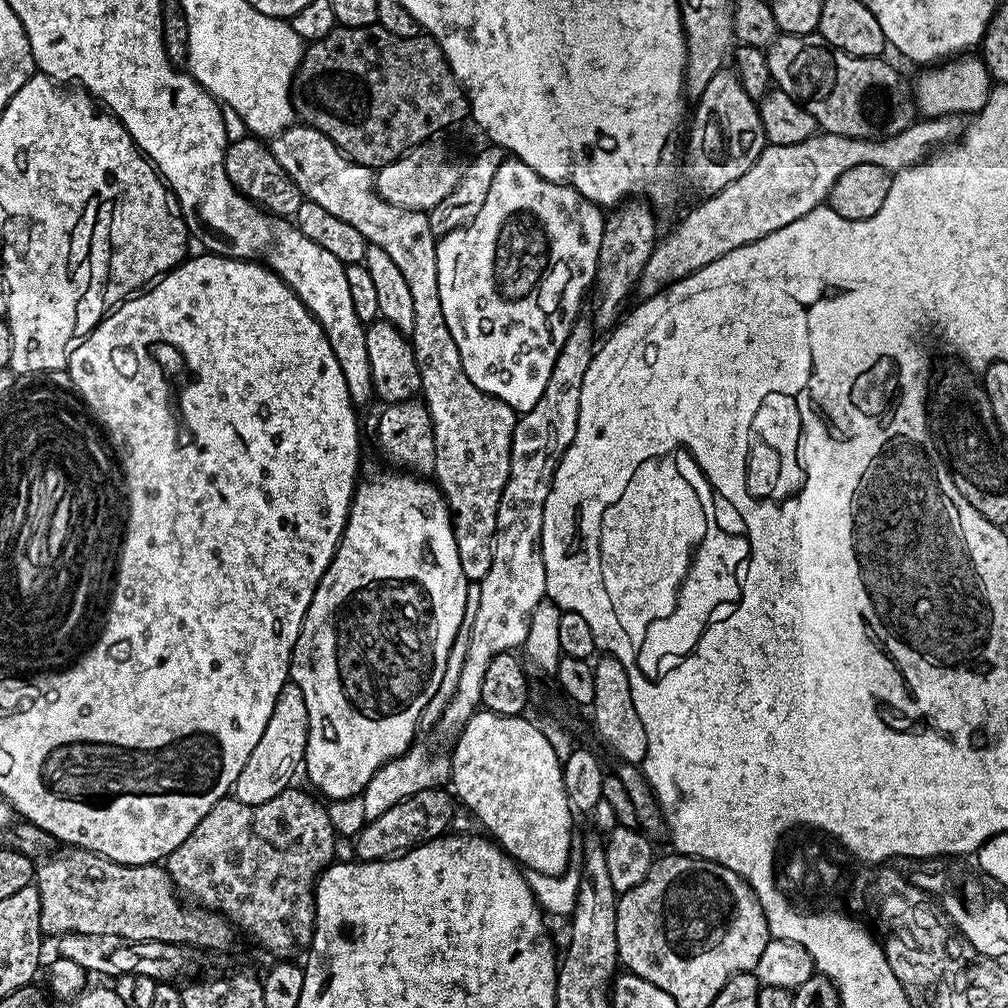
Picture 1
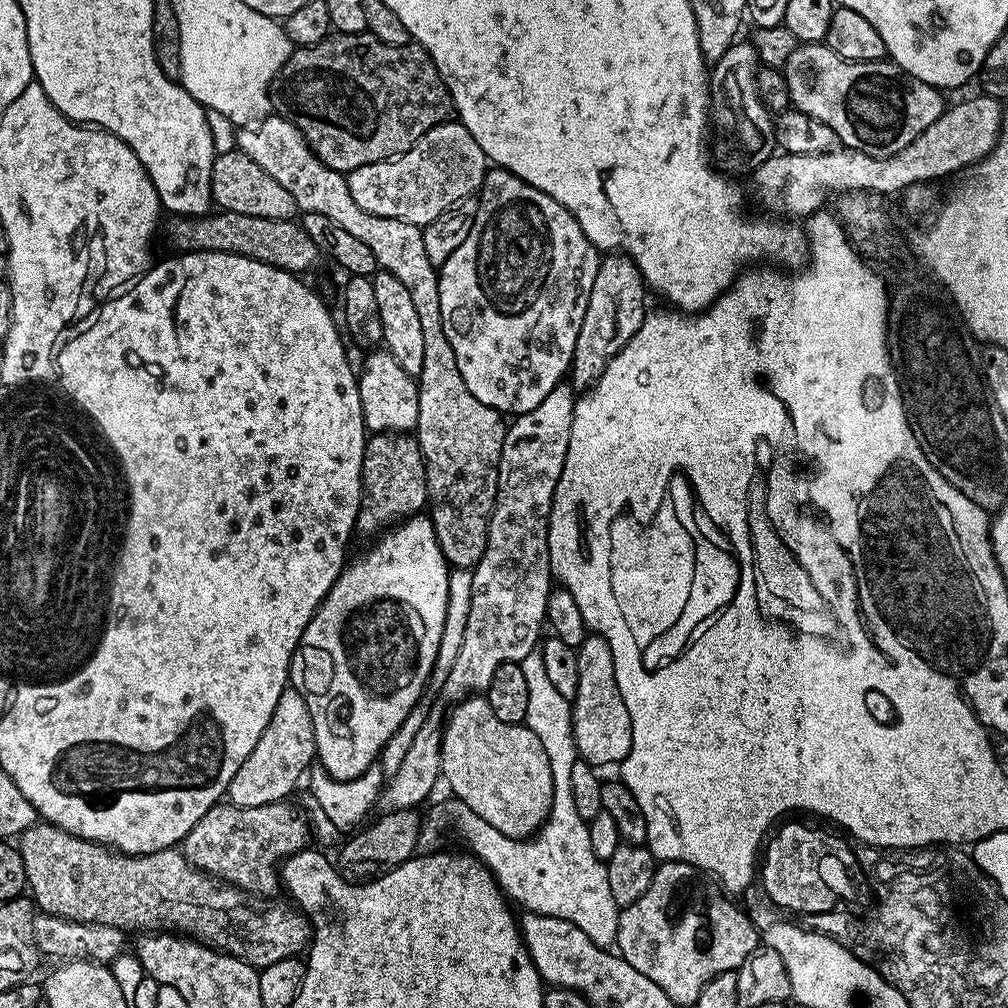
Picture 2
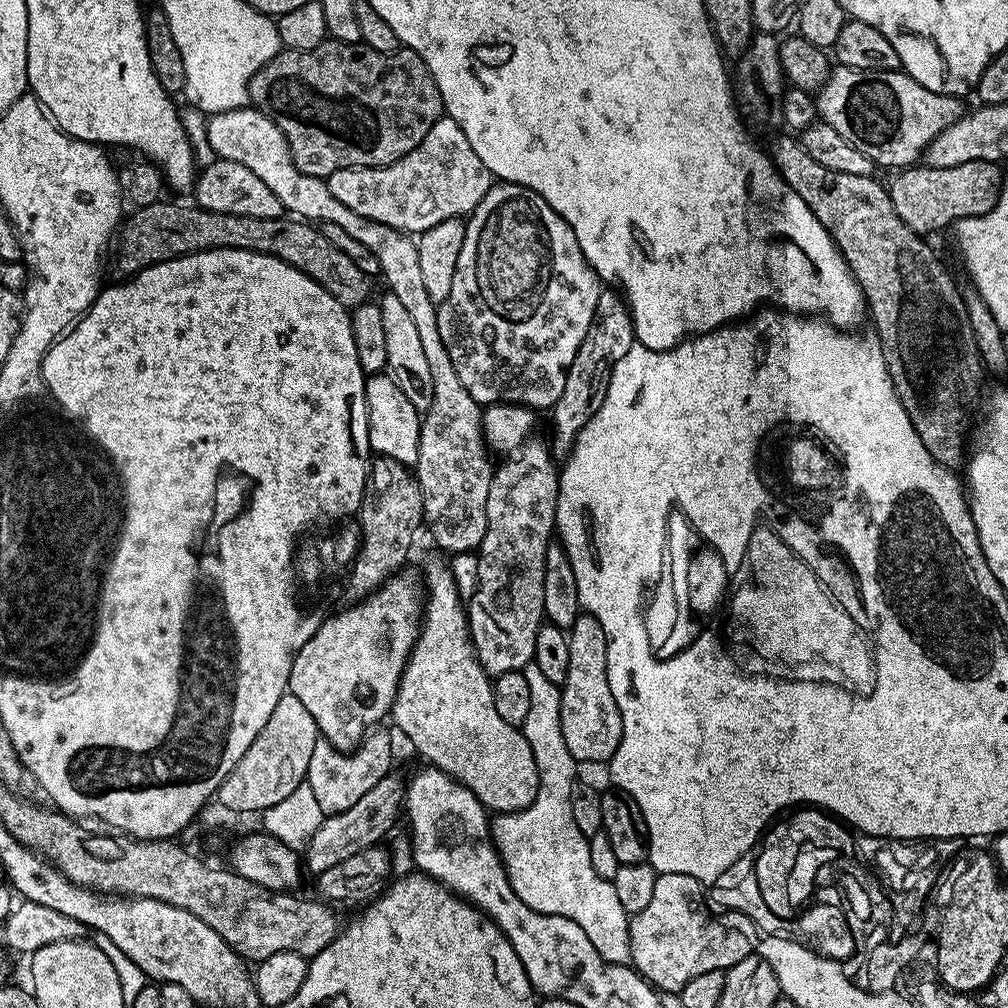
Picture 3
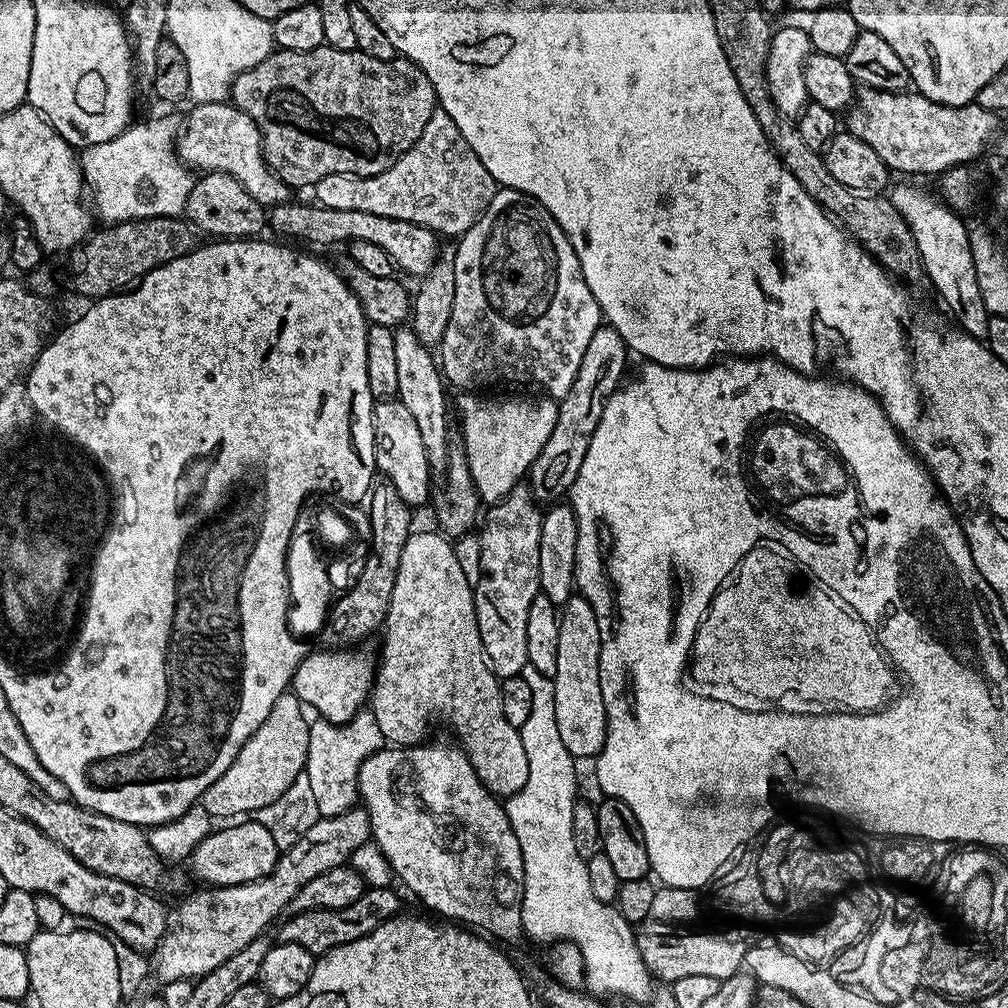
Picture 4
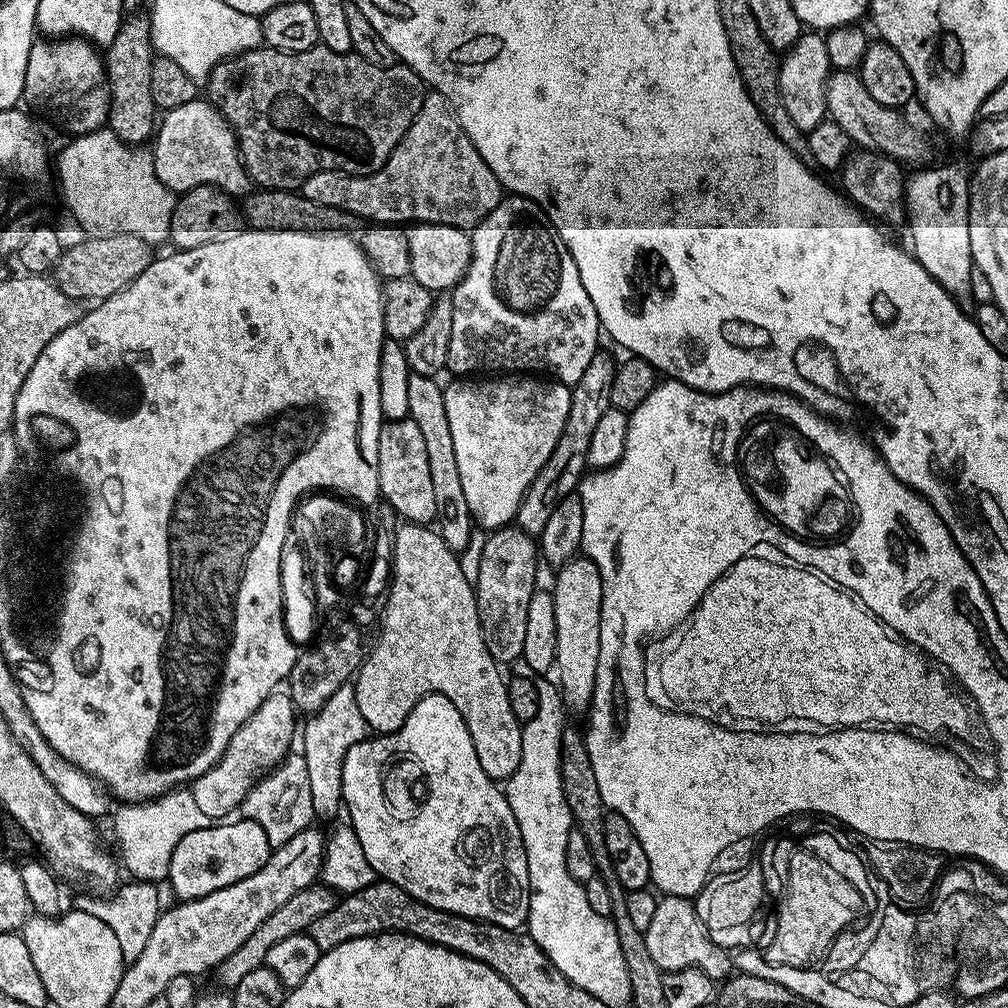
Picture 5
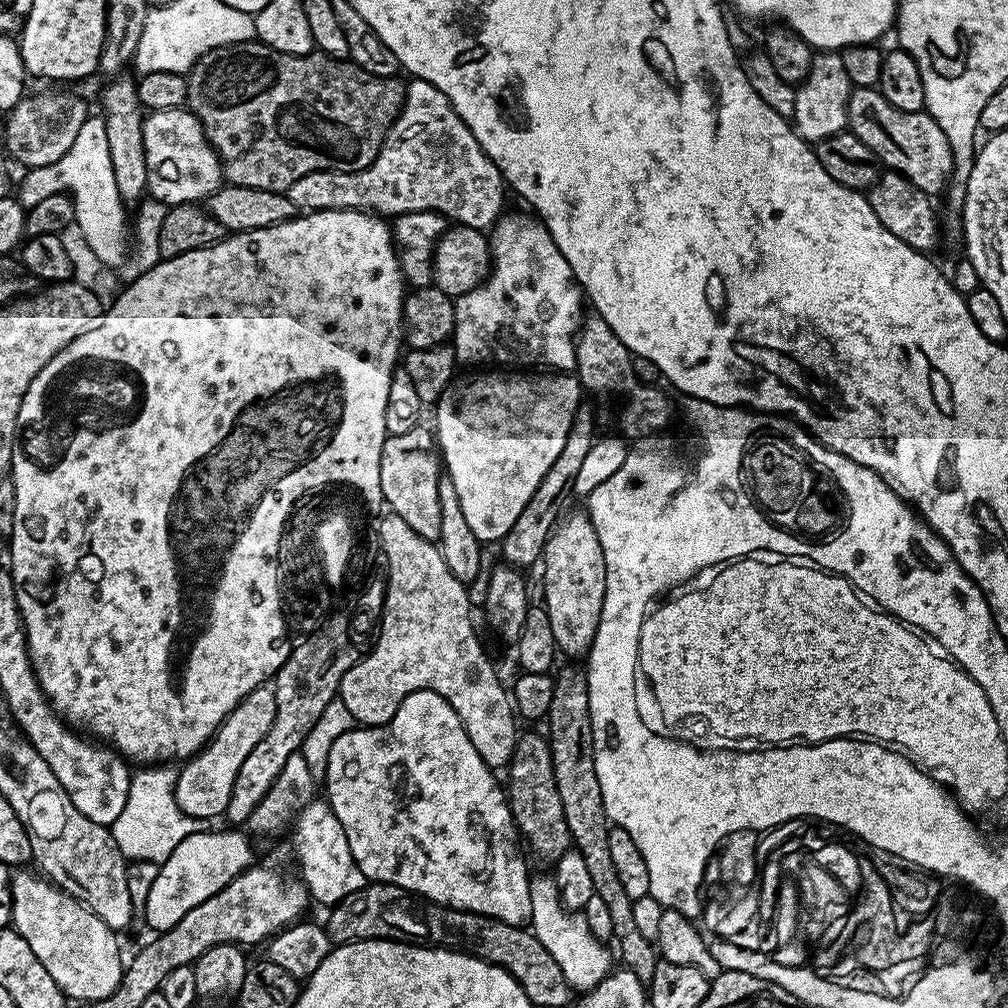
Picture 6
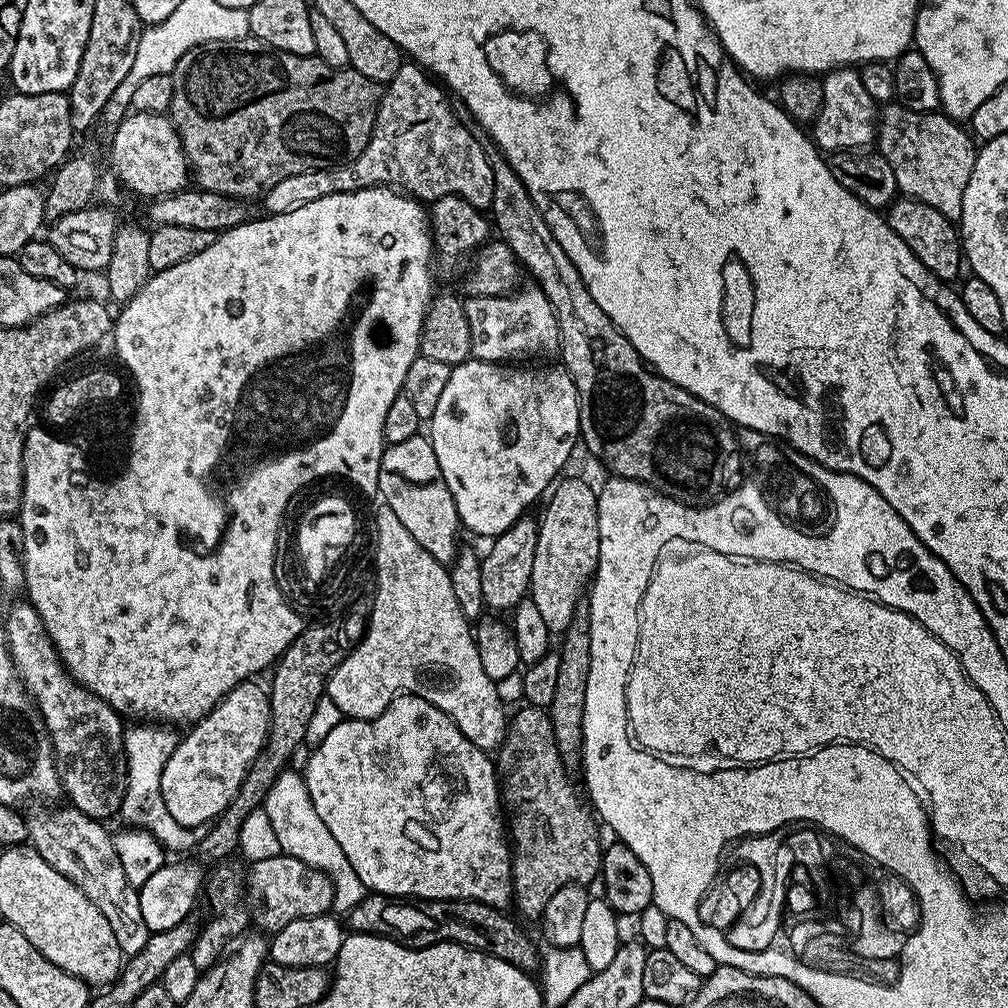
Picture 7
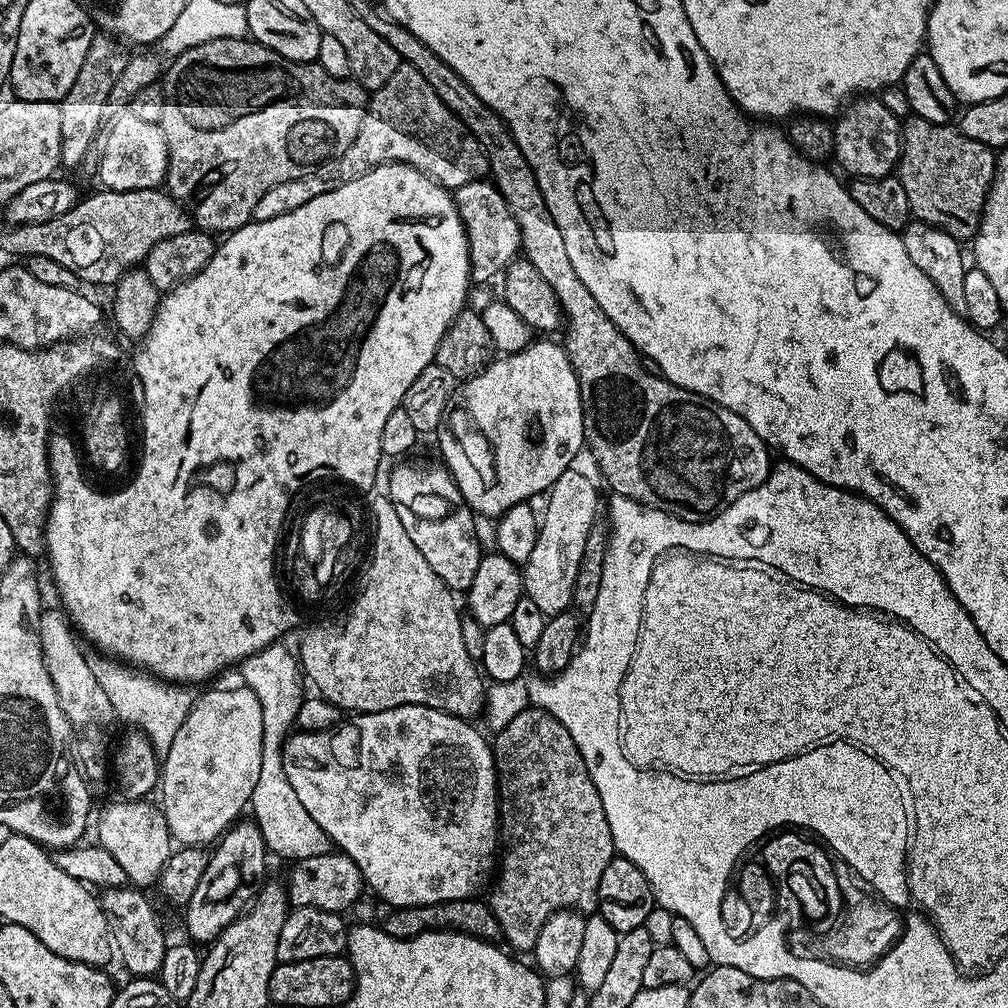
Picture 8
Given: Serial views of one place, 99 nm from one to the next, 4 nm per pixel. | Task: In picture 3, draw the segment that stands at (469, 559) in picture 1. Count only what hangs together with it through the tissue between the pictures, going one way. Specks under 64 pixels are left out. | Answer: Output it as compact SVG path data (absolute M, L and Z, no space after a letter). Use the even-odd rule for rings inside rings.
M245 106L209 115L207 123L213 153L221 160L242 162L242 166L258 174L258 178L262 178L262 182L266 182L266 186L270 186L270 190L277 195L278 202L282 202L285 213L302 221L342 226L346 234L358 238L358 242L362 242L362 246L378 258L382 280L388 283L387 291L402 301L402 307L410 313L417 326L422 351L426 354L434 382L434 402L430 402L430 410L423 413L420 421L418 462L414 466L414 475L422 494L426 532L428 528L433 542L447 554L475 553L482 538L486 538L488 529L486 498L490 498L494 460L491 460L488 441L484 439L482 406L470 398L470 390L462 386L454 370L454 362L450 362L450 354L446 354L446 346L442 346L436 317L438 306L430 302L430 294L426 294L416 240L407 232L354 214L350 206L342 206L342 202L330 194L327 179L302 174L302 170L294 166L282 130L278 130L266 113Z

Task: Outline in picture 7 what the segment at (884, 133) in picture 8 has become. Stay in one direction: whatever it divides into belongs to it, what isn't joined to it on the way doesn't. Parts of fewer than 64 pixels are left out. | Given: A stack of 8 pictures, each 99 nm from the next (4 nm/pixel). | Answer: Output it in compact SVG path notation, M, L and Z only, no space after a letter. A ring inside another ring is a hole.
M852 66L834 68L823 77L820 90L822 102L810 125L810 135L816 147L824 154L867 149L876 138L874 101L870 94L866 94L859 71Z

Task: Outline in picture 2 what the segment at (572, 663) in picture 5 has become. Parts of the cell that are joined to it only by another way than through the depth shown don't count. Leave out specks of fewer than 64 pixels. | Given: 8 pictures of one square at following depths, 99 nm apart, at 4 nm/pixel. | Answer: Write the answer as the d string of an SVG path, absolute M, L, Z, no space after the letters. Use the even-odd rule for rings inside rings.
M590 634L582 642L582 646L576 649L578 654L578 694L574 701L572 714L572 733L576 739L576 751L579 759L588 761L593 766L600 764L619 765L626 754L630 754L632 745L631 727L623 726L630 718L630 710L626 710L626 702L622 702L622 694L618 690L618 678L614 674L614 654L610 654L610 646L606 638Z

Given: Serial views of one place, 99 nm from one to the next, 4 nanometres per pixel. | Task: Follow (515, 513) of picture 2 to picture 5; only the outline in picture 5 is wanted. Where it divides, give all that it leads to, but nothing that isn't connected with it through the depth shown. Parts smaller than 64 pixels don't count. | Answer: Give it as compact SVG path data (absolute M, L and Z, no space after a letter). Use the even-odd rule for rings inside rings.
M515 526L495 529L487 537L482 550L478 578L474 583L476 609L486 650L490 650L492 659L501 666L515 665L524 654L526 610L530 610L530 598L538 591L536 560L538 564L537 541L529 532Z

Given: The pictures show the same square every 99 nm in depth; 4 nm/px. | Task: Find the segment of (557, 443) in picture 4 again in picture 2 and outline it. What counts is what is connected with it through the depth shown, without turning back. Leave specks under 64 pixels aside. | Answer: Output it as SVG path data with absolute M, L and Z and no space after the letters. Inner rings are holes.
M617 250L601 259L598 274L594 274L594 286L590 286L590 302L586 302L582 330L578 330L578 342L574 342L570 369L573 389L587 390L596 384L609 362L638 334L646 315L644 292L644 275L631 256Z

